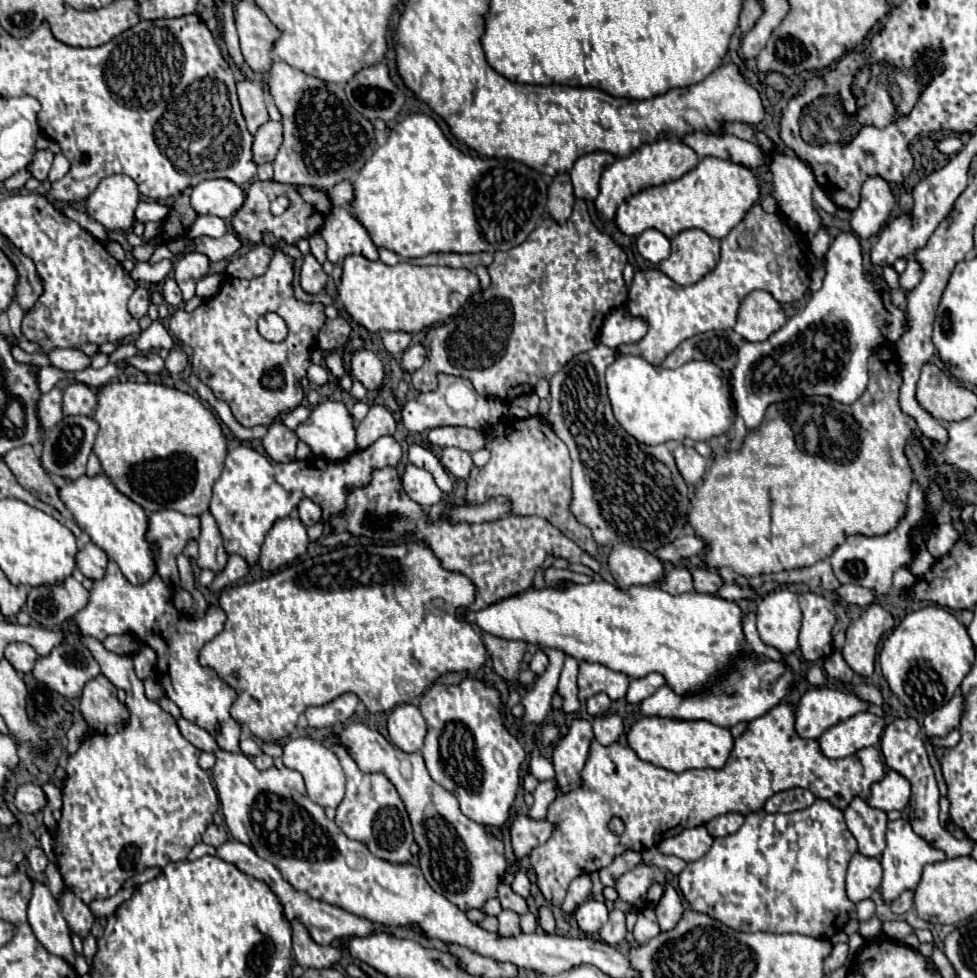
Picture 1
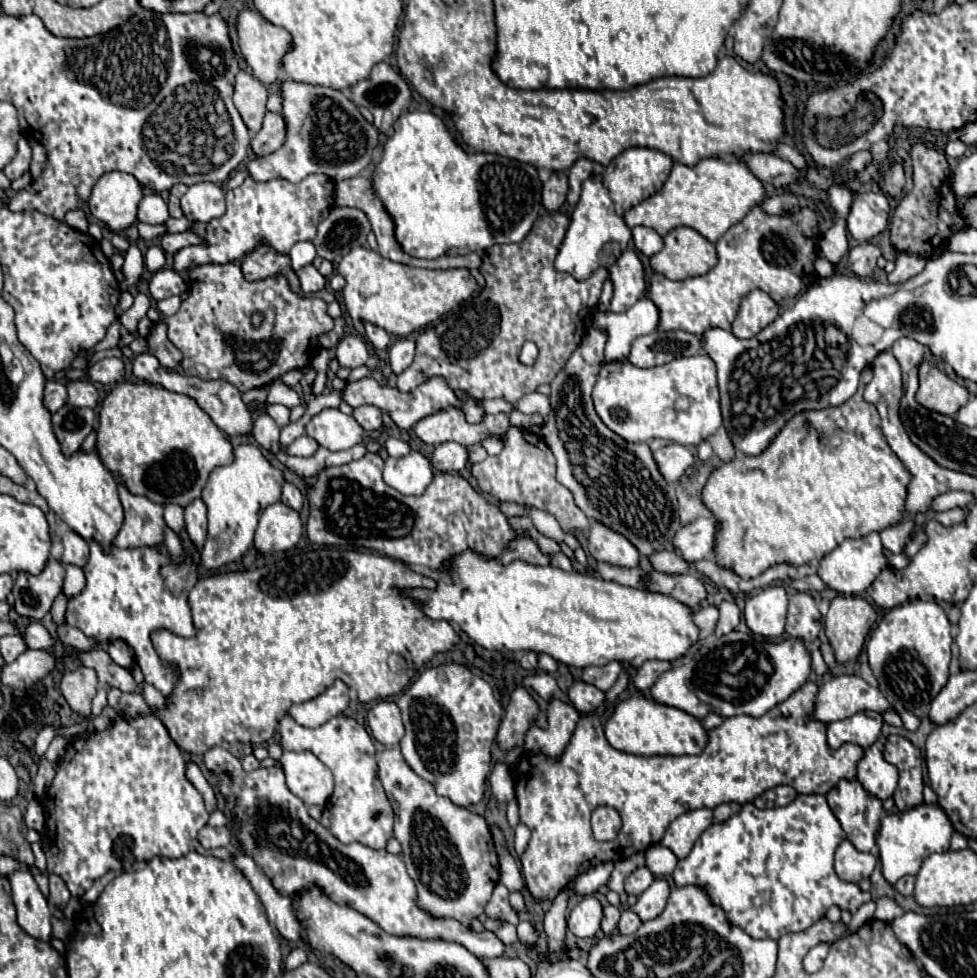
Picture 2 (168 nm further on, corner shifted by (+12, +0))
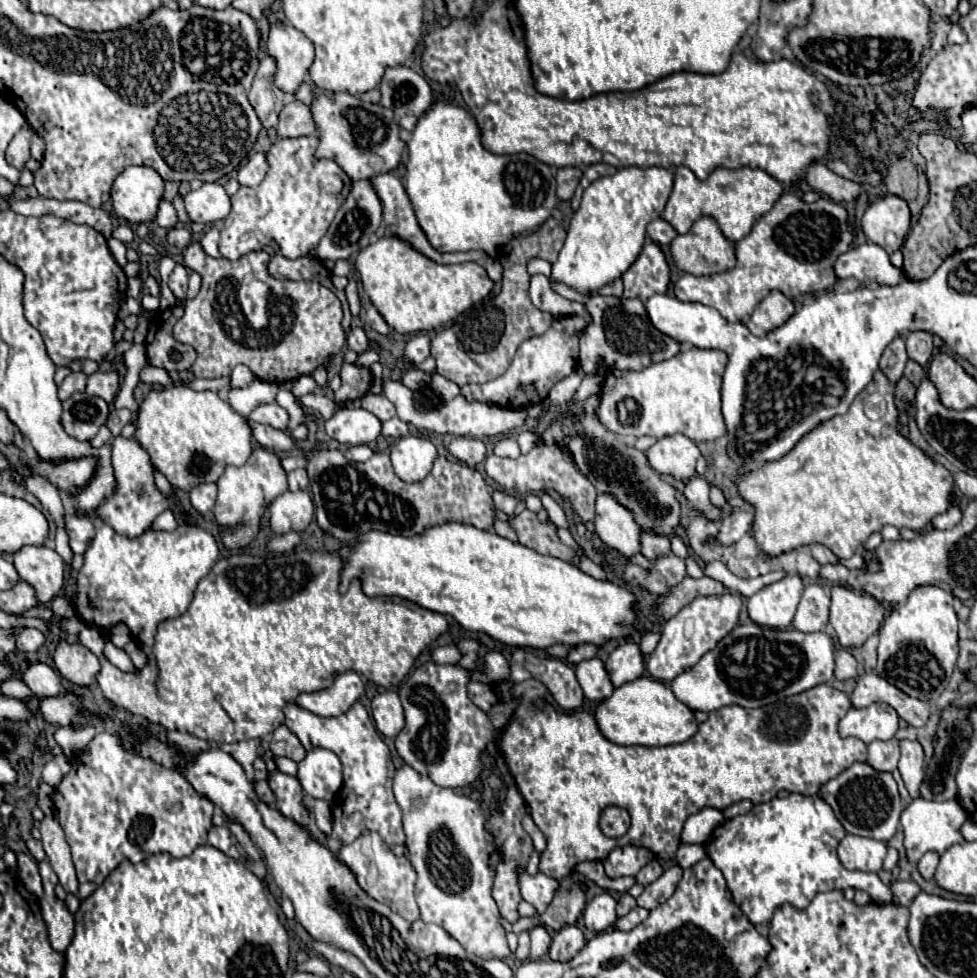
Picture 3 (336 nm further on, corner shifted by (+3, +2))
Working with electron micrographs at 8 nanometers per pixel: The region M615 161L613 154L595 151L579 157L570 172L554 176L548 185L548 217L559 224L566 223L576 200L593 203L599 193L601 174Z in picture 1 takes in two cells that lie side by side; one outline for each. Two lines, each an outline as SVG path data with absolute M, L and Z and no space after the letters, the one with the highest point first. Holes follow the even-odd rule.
M595 151L579 157L570 171L576 200L593 203L599 193L601 174L615 161L616 157L605 151Z
M570 172L554 176L551 185L548 185L548 200L546 202L548 217L559 224L566 223L572 215L575 202Z

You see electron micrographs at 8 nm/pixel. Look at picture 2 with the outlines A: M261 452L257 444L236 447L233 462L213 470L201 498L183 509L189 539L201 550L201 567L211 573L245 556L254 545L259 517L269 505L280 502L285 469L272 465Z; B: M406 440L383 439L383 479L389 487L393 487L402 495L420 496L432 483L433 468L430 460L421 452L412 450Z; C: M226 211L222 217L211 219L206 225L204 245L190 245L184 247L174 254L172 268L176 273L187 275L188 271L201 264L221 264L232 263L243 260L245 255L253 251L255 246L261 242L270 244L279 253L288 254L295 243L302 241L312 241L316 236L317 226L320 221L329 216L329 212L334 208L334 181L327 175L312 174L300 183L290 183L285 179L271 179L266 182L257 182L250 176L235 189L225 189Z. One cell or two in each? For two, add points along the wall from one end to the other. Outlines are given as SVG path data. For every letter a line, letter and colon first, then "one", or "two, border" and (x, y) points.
A: two, border (200, 498), (206, 508), (207, 521), (206, 538), (201, 550)
B: two, border (412, 450), (400, 457), (385, 455)
C: one

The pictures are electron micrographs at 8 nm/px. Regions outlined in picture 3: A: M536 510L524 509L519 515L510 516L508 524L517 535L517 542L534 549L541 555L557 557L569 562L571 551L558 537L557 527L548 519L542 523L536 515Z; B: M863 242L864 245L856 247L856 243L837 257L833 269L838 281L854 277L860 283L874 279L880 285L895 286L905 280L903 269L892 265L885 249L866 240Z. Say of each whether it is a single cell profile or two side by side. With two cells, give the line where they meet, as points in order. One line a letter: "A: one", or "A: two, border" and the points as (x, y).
A: one
B: one

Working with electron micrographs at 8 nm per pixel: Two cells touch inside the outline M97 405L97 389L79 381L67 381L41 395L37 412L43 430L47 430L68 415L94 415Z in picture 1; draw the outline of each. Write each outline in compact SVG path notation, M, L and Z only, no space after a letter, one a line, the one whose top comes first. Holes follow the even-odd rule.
M79 381L65 383L63 393L64 416L94 415L97 410L97 389Z
M60 384L39 398L37 412L43 430L55 428L55 425L65 418L62 408L63 393L64 385Z

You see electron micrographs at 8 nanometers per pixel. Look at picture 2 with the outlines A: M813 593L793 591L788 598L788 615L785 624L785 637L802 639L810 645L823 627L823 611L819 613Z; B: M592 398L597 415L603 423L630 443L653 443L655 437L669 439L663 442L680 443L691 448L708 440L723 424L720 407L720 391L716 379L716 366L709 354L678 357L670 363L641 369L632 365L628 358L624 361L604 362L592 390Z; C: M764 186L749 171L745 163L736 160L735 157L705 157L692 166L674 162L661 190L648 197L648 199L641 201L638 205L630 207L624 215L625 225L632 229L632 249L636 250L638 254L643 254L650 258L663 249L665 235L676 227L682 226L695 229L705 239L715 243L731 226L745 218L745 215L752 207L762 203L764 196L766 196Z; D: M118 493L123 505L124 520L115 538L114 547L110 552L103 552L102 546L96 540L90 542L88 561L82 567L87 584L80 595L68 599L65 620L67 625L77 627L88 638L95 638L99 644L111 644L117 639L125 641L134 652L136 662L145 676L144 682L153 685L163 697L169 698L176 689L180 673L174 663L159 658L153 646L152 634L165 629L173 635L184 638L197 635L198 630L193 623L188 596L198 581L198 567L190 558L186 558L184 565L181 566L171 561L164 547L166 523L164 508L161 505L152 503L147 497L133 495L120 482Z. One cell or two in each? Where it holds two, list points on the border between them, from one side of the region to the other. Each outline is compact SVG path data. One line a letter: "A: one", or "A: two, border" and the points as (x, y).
A: one
B: one
C: two, border (632, 229), (638, 225), (650, 226), (663, 238)
D: two, border (114, 546), (139, 546), (163, 546)

